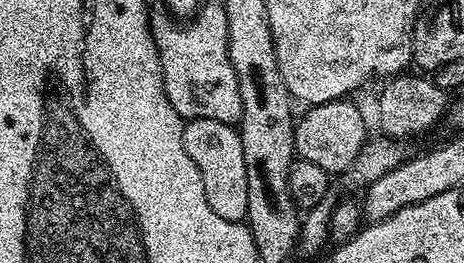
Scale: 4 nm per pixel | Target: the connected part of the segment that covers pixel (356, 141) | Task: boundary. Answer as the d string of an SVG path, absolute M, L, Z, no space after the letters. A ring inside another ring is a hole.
M337 98L334 102L325 102L309 107L303 118L294 123L294 152L298 158L312 160L319 168L331 176L341 175L356 160L356 152L366 143L366 118L356 103L346 98Z

